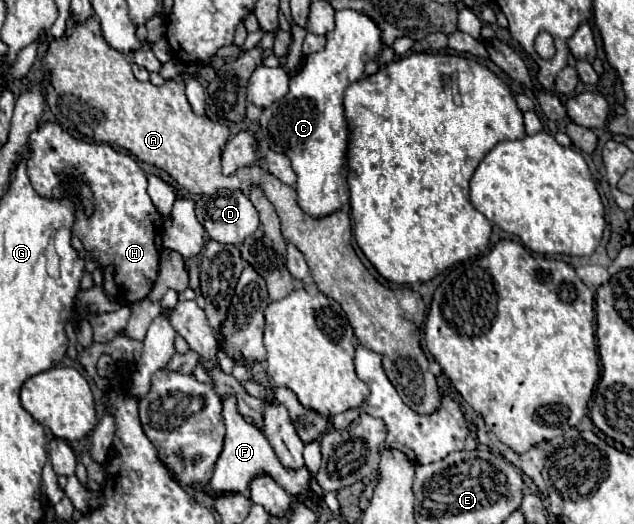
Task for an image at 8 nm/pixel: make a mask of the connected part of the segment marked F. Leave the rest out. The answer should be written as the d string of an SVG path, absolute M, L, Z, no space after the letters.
M228 395L222 399L222 405L224 405L224 423L226 423L226 439L224 439L224 449L216 461L216 467L214 467L214 475L208 483L210 489L216 489L216 491L236 491L236 493L243 493L246 498L250 497L249 483L250 479L254 475L260 475L260 473L266 473L266 475L272 475L278 485L282 485L288 493L292 495L300 495L306 491L306 481L308 481L308 471L306 469L300 469L296 473L284 469L280 465L280 461L276 459L272 447L268 445L266 437L258 431L256 425L250 425L244 421L244 417L240 415L238 411L238 401L234 395Z

